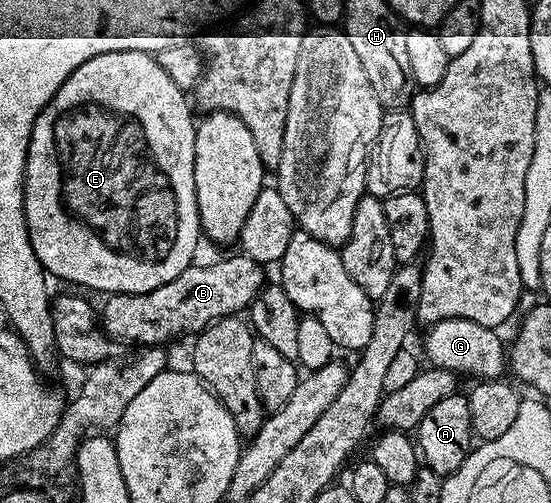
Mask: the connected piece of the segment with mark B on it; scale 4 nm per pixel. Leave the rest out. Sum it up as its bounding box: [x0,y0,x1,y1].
[100,254,267,346]

